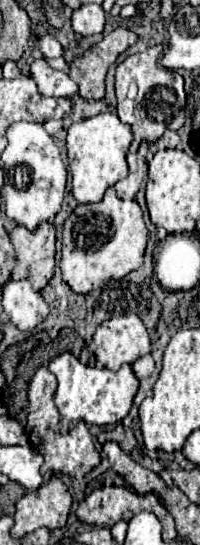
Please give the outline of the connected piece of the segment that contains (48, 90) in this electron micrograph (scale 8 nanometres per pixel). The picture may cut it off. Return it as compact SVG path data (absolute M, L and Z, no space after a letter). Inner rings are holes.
M43 58L31 64L31 78L35 80L41 96L73 98L73 94L77 94L77 84L65 72L53 70Z

